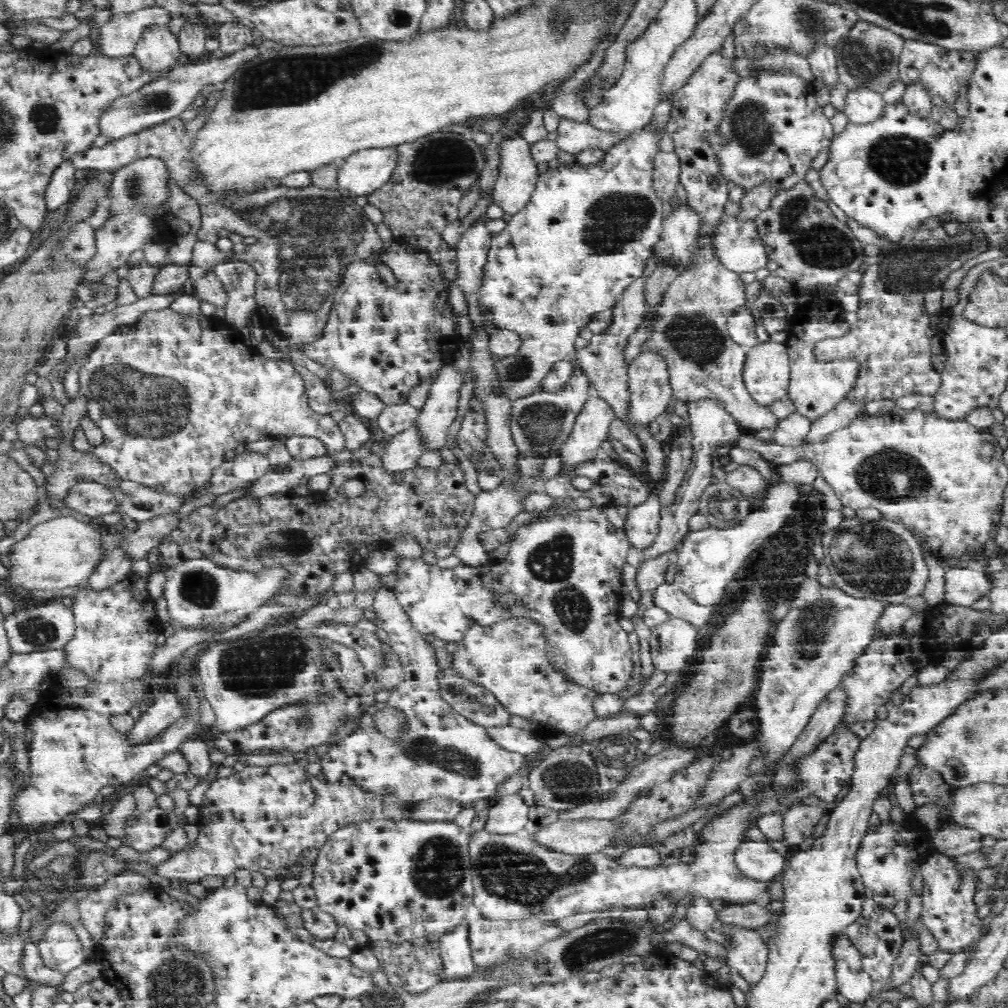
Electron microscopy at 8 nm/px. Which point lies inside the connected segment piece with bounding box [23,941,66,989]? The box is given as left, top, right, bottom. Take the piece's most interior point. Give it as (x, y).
(34, 965)

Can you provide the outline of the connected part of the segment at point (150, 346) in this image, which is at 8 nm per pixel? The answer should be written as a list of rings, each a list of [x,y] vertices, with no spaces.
[[[164,308],[154,312],[144,312],[135,323],[120,326],[116,332],[100,339],[90,354],[90,362],[80,370],[79,391],[88,397],[88,416],[99,426],[103,432],[103,443],[90,449],[89,454],[110,466],[121,481],[131,480],[142,484],[156,492],[172,496],[186,496],[194,499],[199,491],[208,491],[210,478],[214,469],[221,465],[227,450],[234,450],[238,444],[247,444],[255,440],[274,438],[275,436],[311,436],[320,439],[327,448],[327,452],[340,452],[343,450],[344,437],[338,423],[328,414],[317,414],[308,402],[303,376],[296,372],[292,362],[266,358],[259,353],[257,346],[242,344],[226,340],[220,330],[210,328],[212,322],[208,317],[200,315],[184,316],[172,308]]]

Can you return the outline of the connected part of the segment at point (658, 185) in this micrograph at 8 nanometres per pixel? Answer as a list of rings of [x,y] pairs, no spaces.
[[[659,151],[654,158],[654,190],[662,202],[668,202],[680,181],[681,163],[674,152]]]

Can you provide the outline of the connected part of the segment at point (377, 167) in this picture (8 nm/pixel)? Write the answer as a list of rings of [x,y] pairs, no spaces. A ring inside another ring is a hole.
[[[394,147],[352,154],[339,163],[337,184],[340,190],[353,198],[372,194],[392,176],[396,156]]]

